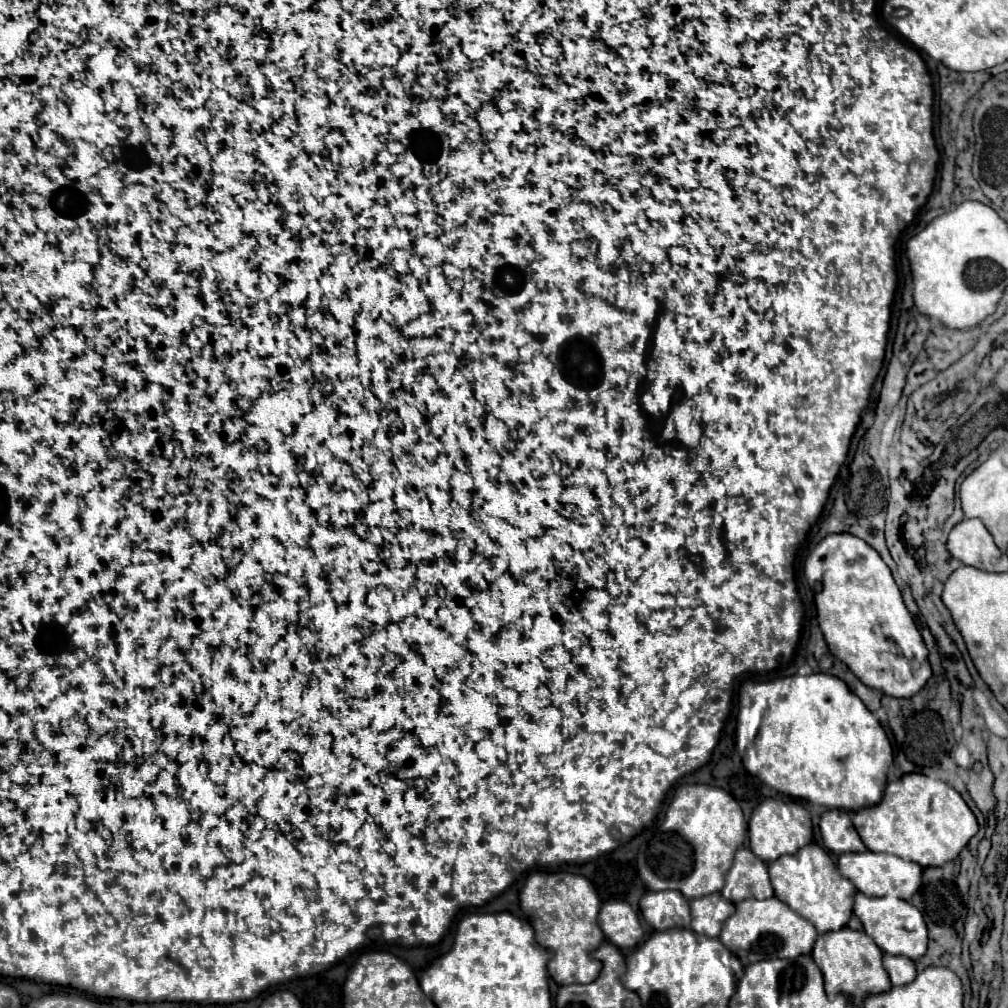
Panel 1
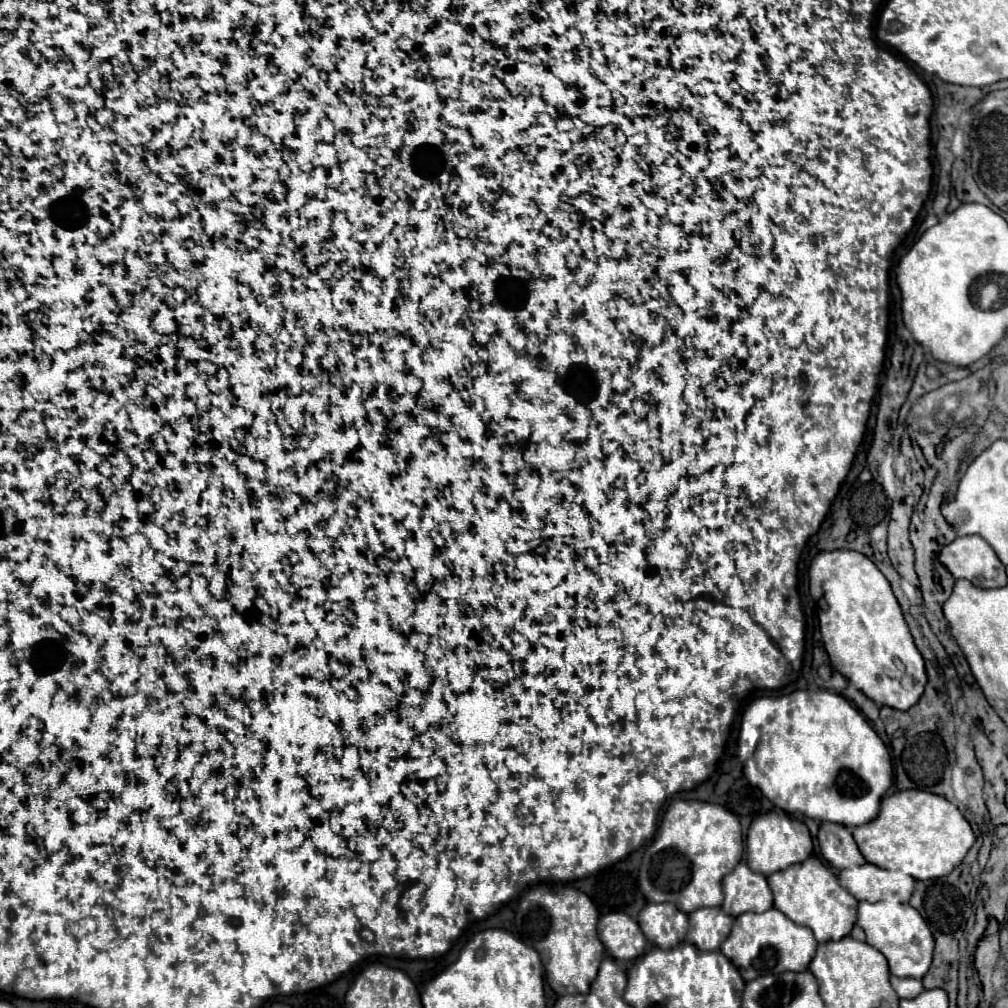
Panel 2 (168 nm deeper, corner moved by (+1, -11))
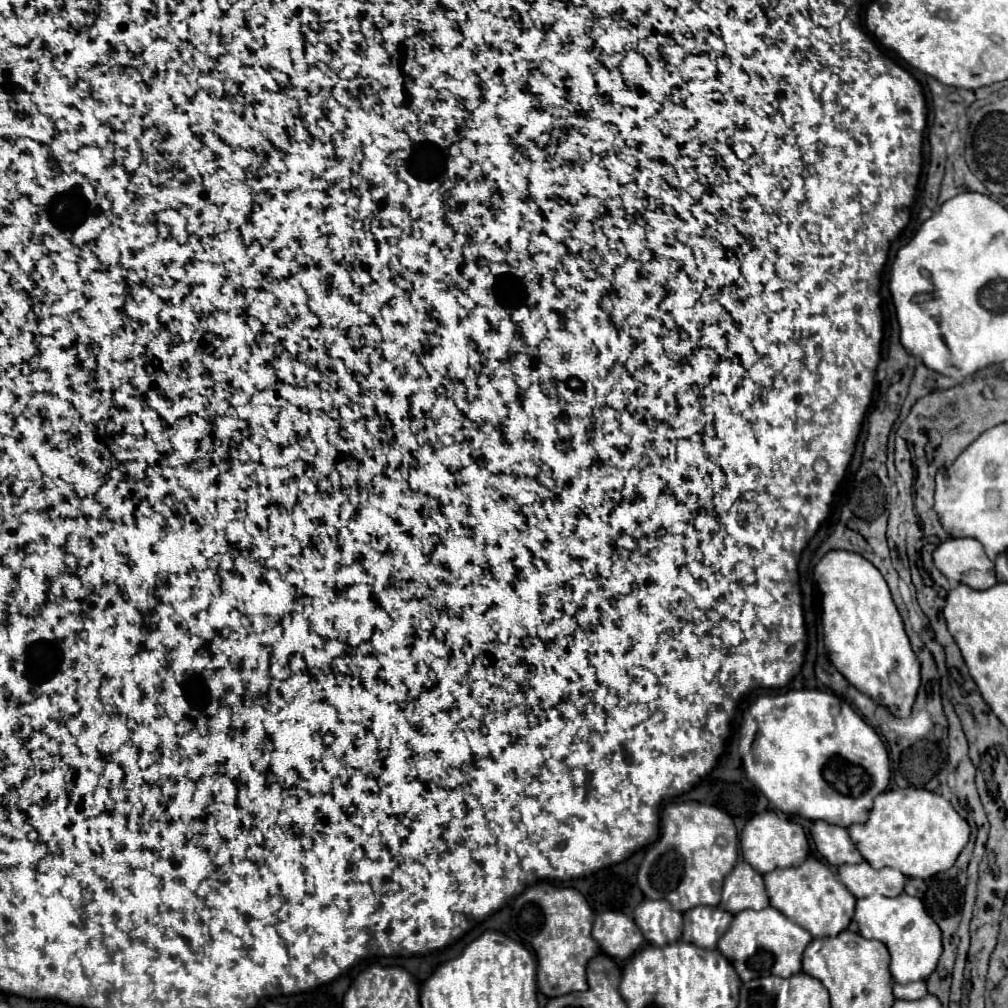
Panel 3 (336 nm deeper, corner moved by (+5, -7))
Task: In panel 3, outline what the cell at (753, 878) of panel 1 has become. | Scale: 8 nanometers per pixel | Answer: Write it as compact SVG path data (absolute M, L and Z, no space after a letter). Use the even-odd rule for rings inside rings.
M739 862L723 884L723 900L719 904L723 910L737 914L741 910L753 908L761 910L769 906L769 896L765 892L763 876L755 872L749 864Z

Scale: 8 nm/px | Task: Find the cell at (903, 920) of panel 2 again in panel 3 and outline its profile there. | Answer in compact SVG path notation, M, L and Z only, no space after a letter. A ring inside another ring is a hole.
M879 892L856 898L853 919L859 924L859 932L863 938L879 940L887 946L891 954L891 976L899 984L925 980L937 966L937 960L943 952L941 948L941 930L933 922L933 918L925 912L925 906L919 898L909 894L899 896L881 896Z

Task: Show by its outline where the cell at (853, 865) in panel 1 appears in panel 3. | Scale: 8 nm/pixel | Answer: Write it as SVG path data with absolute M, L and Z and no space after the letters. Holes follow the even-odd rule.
M861 862L855 866L851 864L839 866L837 876L855 898L865 898L873 892L879 892L883 896L897 896L903 892L907 882L907 876L903 876L899 870L893 868L875 870L869 862Z

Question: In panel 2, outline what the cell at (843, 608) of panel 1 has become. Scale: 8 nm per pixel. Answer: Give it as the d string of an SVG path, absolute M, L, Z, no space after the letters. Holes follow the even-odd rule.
M853 550L823 552L821 558L823 558L821 564L825 564L827 570L831 570L829 578L823 582L823 598L827 602L827 608L819 614L821 636L831 666L875 704L889 706L895 710L909 710L913 704L917 704L919 696L923 694L923 688L927 684L927 674L925 674L923 656L917 650L887 578L877 570L877 566L867 556Z

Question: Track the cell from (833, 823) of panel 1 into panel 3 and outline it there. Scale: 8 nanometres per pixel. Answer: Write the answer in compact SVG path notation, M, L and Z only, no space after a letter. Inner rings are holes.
M817 820L811 828L811 836L815 840L815 846L819 854L831 864L831 866L841 866L841 864L857 864L863 860L855 844L851 842L847 828L843 826L833 826L823 820Z

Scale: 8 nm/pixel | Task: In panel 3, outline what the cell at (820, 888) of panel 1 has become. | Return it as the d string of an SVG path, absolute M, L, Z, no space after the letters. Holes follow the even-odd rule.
M807 856L807 860L797 868L795 866L781 868L765 874L765 888L771 906L783 912L789 920L799 924L801 928L809 930L813 938L837 936L849 926L853 918L853 910L855 910L853 894L849 894L849 890L837 880L833 870L815 856Z

